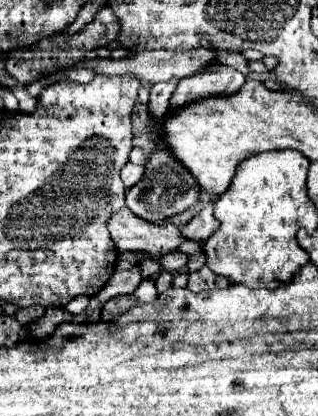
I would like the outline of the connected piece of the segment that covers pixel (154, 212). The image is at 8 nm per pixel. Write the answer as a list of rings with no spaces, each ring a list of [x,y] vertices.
[[[157,145],[155,155],[151,155],[151,161],[145,165],[145,169],[145,177],[127,191],[127,207],[135,215],[153,223],[161,223],[163,219],[189,209],[197,201],[197,183],[193,181],[193,177],[189,177],[189,173],[185,173],[185,169],[181,169],[181,165],[177,165],[177,161],[173,161],[173,157],[169,157],[169,153],[161,149],[161,145]]]

